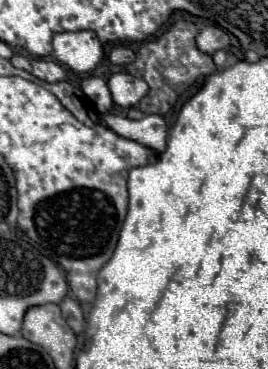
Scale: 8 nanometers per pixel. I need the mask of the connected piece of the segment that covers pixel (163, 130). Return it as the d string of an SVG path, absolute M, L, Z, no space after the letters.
M104 114L102 118L104 118L106 126L112 128L116 134L130 138L130 140L136 140L136 142L140 142L156 152L164 152L168 126L166 126L162 116L150 114L150 116L144 116L140 120L130 120L130 118L116 116L116 114L114 116Z

